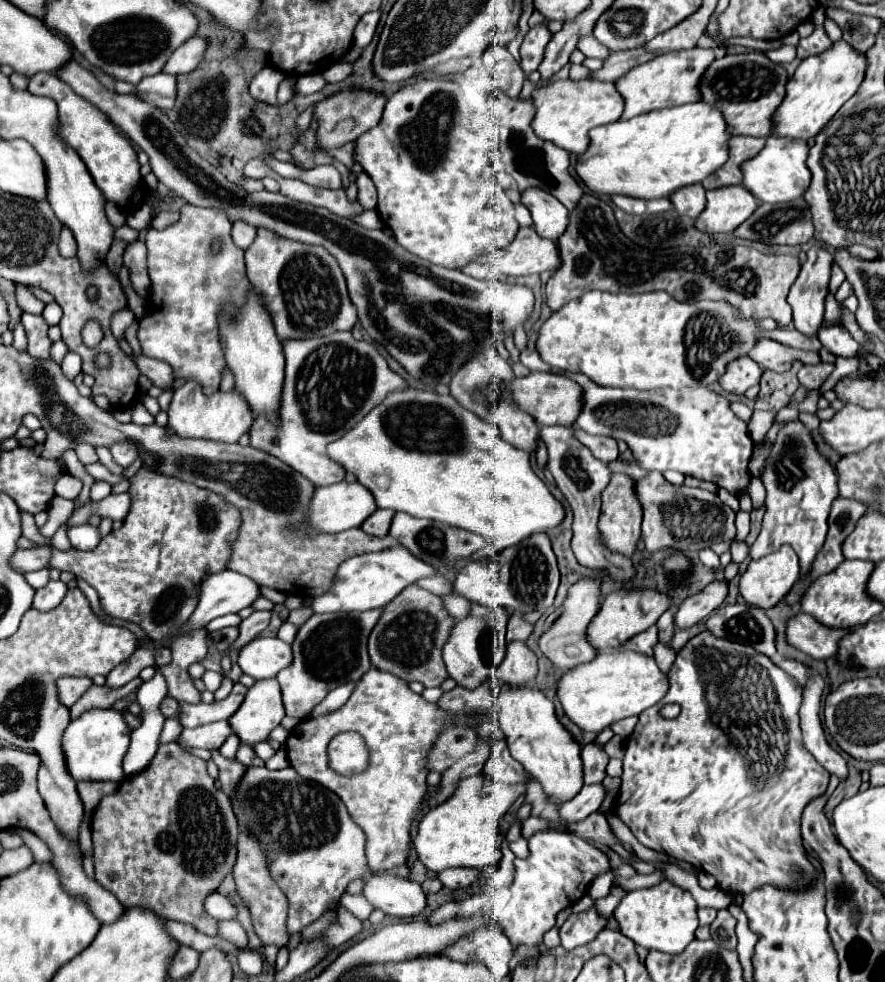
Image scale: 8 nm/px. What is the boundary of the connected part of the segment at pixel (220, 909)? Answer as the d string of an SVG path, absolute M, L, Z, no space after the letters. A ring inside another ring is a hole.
M210 893L204 901L204 909L210 917L214 919L234 919L236 917L236 909L234 905L220 893Z

